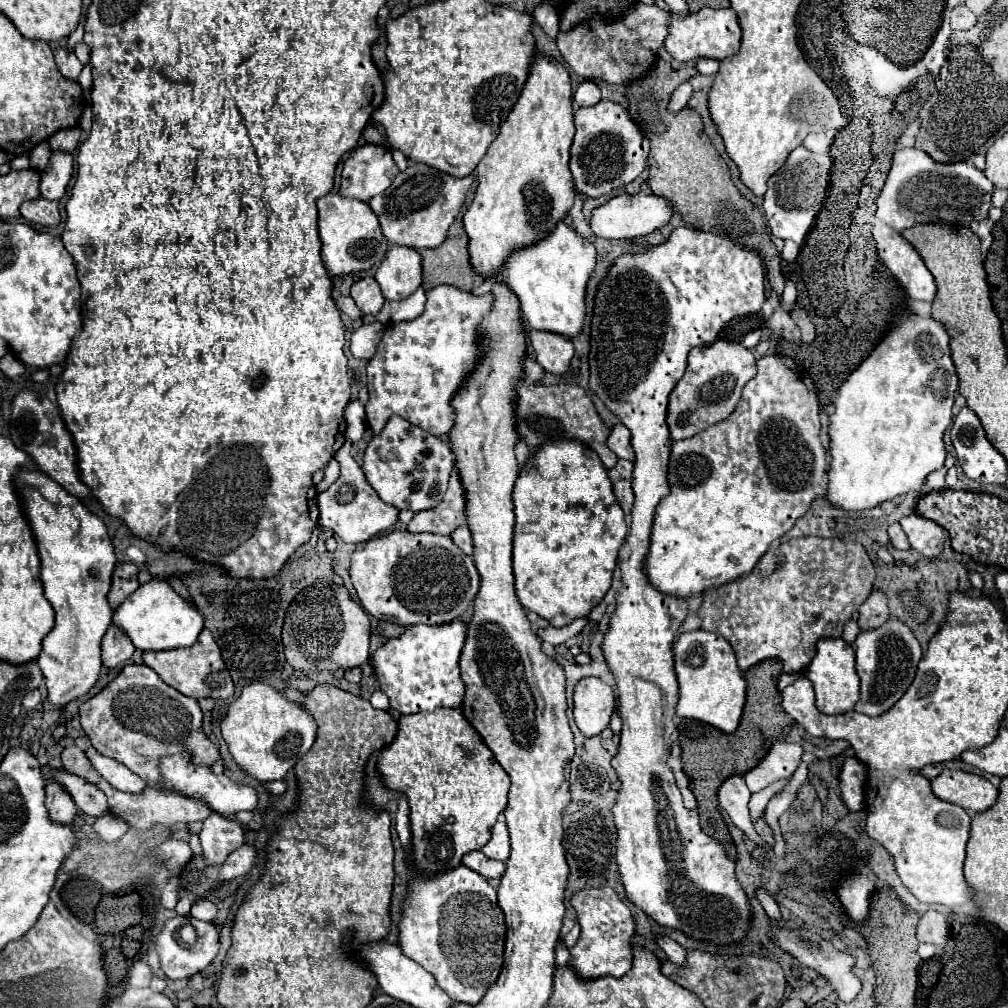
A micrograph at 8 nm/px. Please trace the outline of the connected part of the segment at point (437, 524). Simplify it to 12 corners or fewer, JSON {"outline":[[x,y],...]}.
{"outline":[[453,469],[431,511],[415,513],[411,533],[451,535],[465,523],[465,499]]}

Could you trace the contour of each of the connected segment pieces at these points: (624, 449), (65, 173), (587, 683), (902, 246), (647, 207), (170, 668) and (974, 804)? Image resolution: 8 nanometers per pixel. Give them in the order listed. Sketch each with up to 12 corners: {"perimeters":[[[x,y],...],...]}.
{"perimeters":[[[615,425],[607,439],[609,449],[633,461],[631,433],[625,425]],[[51,153],[41,197],[59,201],[73,173],[71,153]],[[597,677],[575,685],[573,717],[585,737],[609,727],[613,687]],[[887,225],[873,227],[881,263],[907,305],[929,315],[937,287],[919,253]],[[653,193],[619,195],[597,207],[597,237],[633,239],[665,227],[675,215]],[[211,631],[193,647],[147,651],[149,665],[179,693],[235,693]],[[943,769],[933,795],[965,811],[985,811],[997,787],[975,773]]]}

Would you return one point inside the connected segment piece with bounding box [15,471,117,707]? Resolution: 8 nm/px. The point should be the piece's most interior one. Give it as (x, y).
(77, 557)

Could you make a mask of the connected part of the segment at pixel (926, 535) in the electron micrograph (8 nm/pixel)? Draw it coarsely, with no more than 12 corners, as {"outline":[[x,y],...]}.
{"outline":[[907,515],[901,527],[925,557],[943,551],[947,533],[935,521]]}

